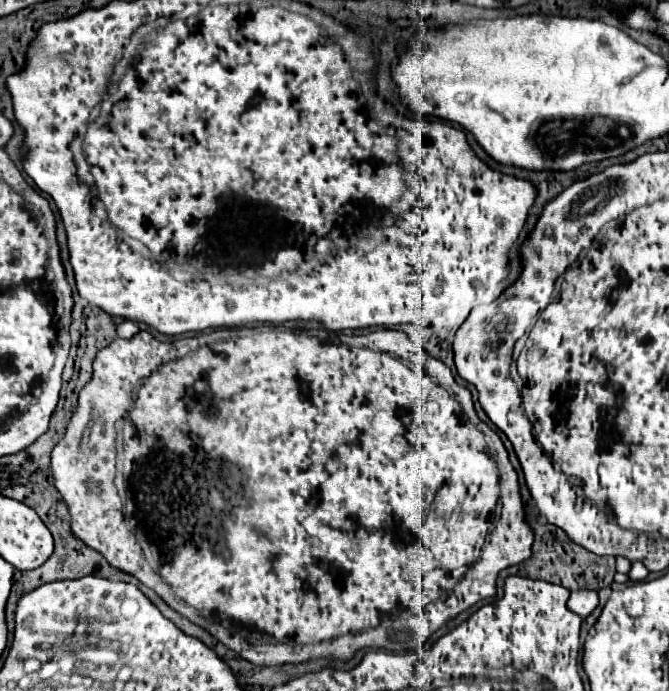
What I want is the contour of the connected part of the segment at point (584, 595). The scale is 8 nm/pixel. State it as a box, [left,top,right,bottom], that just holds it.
[567,591,599,619]

